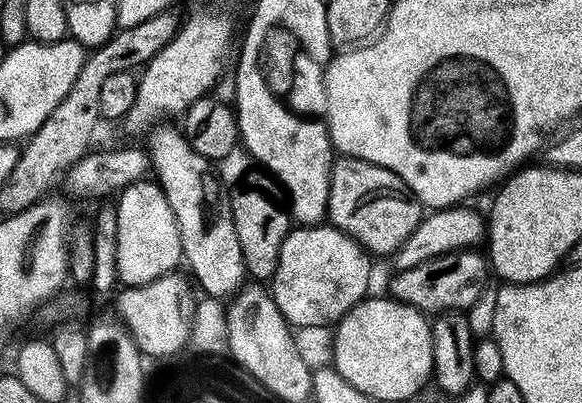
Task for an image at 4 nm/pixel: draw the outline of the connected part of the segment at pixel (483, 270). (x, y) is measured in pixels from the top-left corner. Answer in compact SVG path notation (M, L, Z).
M479 250L449 252L438 258L426 260L404 272L396 271L391 280L390 295L402 304L412 304L424 314L443 314L448 310L468 310L477 298L489 277L489 260Z

